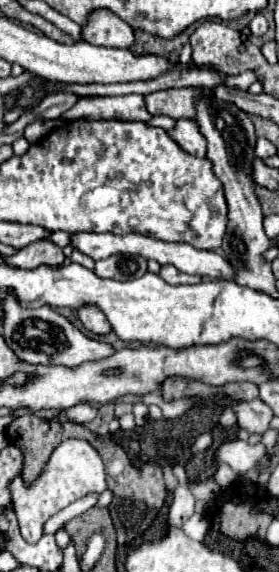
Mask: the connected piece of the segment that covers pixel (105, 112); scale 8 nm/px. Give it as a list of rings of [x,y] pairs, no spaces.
[[[142,95],[80,99],[62,117],[66,117],[66,119],[124,119],[124,121],[148,121],[148,119],[152,119],[152,115],[144,107]]]

